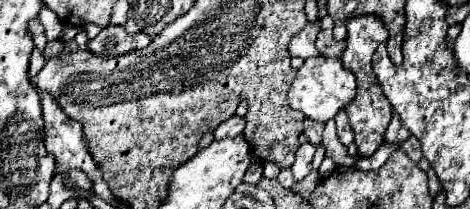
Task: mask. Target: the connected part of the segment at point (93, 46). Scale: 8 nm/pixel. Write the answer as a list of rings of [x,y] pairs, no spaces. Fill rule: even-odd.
[[[107,26],[103,28],[97,38],[89,40],[89,50],[93,54],[103,54],[103,56],[121,56],[139,48],[149,46],[151,38],[143,32],[137,32],[137,36],[129,36],[123,26]]]

